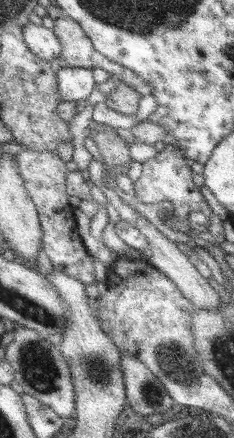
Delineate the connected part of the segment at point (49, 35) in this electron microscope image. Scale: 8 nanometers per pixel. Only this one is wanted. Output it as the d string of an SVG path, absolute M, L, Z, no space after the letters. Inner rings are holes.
M32 22L25 28L25 40L41 59L56 61L64 51L64 45L54 29L47 29L43 25Z

